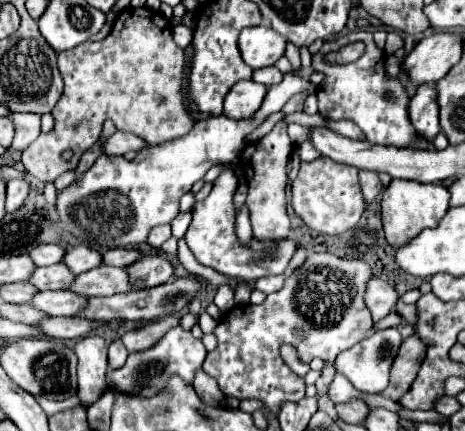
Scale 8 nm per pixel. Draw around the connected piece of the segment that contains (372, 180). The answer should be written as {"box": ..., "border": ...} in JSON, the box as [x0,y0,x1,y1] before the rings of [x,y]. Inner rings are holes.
{"box":[360,170,382,202],"border":[[[360,170],[360,184],[362,184],[362,192],[364,192],[366,202],[372,202],[376,198],[376,194],[380,194],[380,190],[382,190],[382,182],[376,172]]]}

